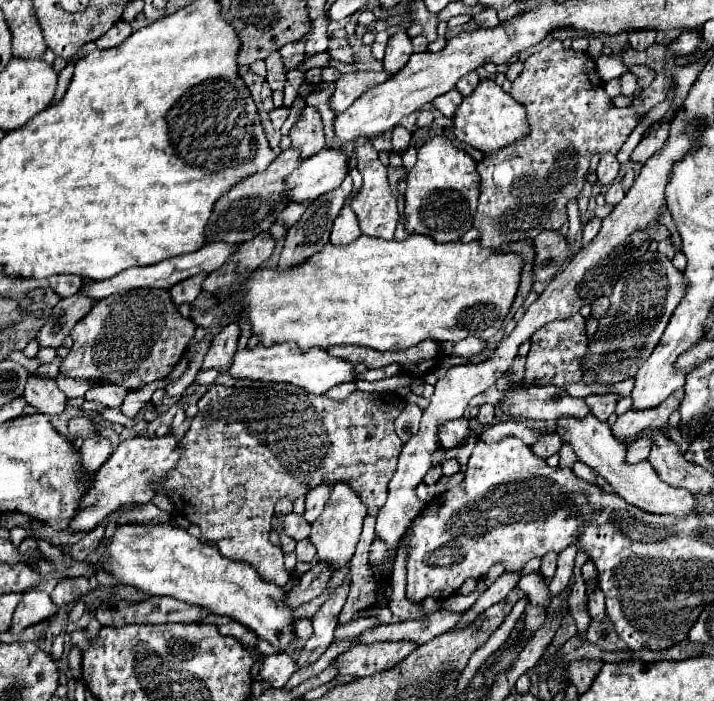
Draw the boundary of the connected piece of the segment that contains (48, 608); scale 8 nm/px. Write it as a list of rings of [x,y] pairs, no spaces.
[[[27,591],[13,613],[9,633],[21,633],[25,627],[35,625],[57,611],[51,597],[43,591]]]

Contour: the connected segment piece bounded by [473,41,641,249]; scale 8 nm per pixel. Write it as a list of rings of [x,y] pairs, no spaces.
[[[551,41],[539,53],[525,59],[523,71],[511,85],[511,97],[527,109],[527,121],[531,131],[513,145],[493,151],[477,163],[481,175],[481,195],[473,227],[479,229],[481,247],[499,249],[503,243],[535,239],[541,231],[559,231],[567,221],[567,203],[577,199],[583,189],[583,177],[589,169],[589,159],[593,153],[613,151],[625,143],[629,133],[641,121],[629,107],[617,109],[603,91],[603,81],[597,75],[595,59],[587,53],[565,49],[561,41]]]

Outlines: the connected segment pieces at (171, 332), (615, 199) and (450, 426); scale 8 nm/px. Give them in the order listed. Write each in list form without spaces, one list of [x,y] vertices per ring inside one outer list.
[[[139,289],[129,293],[115,293],[105,299],[99,299],[95,307],[71,329],[73,347],[69,355],[63,359],[61,373],[65,377],[83,379],[83,381],[107,379],[115,385],[125,387],[127,391],[137,391],[153,381],[165,379],[173,371],[173,367],[183,357],[189,341],[193,339],[195,329],[197,325],[193,323],[193,319],[181,317],[181,313],[171,301],[169,291],[165,289]]]
[[[613,184],[605,193],[605,201],[607,204],[615,206],[625,196],[622,184]]]
[[[465,417],[453,419],[453,421],[447,421],[445,425],[441,425],[439,441],[445,449],[455,449],[461,445],[463,439],[469,437],[469,433],[471,433],[471,427],[469,427],[469,421]]]

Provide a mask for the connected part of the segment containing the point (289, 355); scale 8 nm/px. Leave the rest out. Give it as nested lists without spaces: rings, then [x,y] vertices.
[[[293,341],[271,345],[271,347],[257,345],[255,349],[237,351],[229,373],[233,377],[239,377],[239,379],[293,383],[293,385],[303,387],[303,389],[307,389],[309,393],[315,393],[315,395],[323,395],[339,383],[347,383],[347,381],[357,379],[351,361],[345,361],[345,359],[339,359],[339,357],[329,357],[329,353],[325,349],[317,349],[317,347],[303,351],[297,345],[293,345]]]

